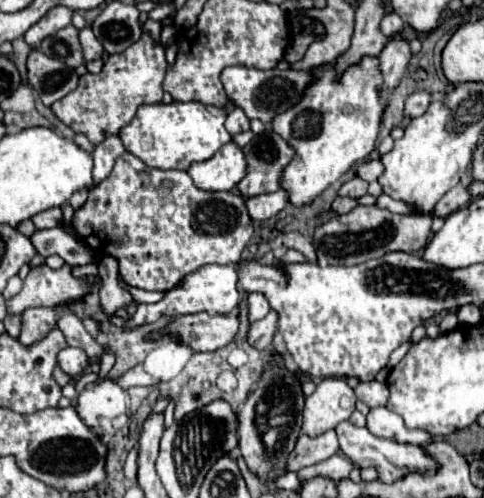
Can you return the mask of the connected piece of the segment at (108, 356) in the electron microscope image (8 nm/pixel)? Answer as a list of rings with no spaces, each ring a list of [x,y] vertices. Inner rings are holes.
[[[108,346],[104,347],[104,353],[100,359],[99,375],[104,379],[115,364],[116,358]]]

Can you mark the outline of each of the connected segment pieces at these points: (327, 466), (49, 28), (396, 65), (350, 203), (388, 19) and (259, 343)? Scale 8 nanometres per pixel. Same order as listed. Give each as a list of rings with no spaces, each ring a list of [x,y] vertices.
[[[337,453],[333,457],[329,457],[327,461],[323,463],[317,463],[317,465],[311,465],[311,467],[305,467],[299,471],[299,479],[307,479],[307,477],[315,477],[315,475],[323,475],[323,477],[331,477],[331,479],[347,479],[351,469],[355,469],[357,465],[351,461],[351,459],[345,459],[345,455]]]
[[[57,5],[53,7],[45,17],[41,17],[27,33],[25,33],[25,41],[31,45],[31,47],[37,47],[45,37],[49,35],[55,35],[61,27],[67,27],[71,23],[71,17],[73,17],[73,9],[65,7],[65,5]]]
[[[393,37],[387,41],[387,45],[383,47],[383,51],[379,53],[379,69],[383,73],[383,89],[391,91],[399,85],[407,63],[411,59],[411,51],[409,51],[409,43],[403,37]]]
[[[335,197],[331,203],[331,211],[339,213],[339,215],[349,213],[353,207],[355,207],[355,199],[351,199],[351,197]]]
[[[387,11],[385,17],[383,17],[383,21],[381,21],[381,33],[383,33],[385,37],[393,37],[393,35],[397,35],[401,29],[403,29],[403,19],[401,19],[399,15],[395,15],[393,11]]]
[[[271,309],[265,319],[251,325],[249,343],[257,349],[267,349],[267,347],[271,347],[275,333],[277,333],[277,311]]]

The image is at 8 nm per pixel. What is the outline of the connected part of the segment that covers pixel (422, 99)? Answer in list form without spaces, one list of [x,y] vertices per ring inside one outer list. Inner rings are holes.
[[[425,91],[413,93],[405,101],[405,115],[409,115],[411,119],[413,117],[419,117],[419,115],[423,115],[427,111],[429,103],[431,103],[431,95],[429,93],[425,93]]]

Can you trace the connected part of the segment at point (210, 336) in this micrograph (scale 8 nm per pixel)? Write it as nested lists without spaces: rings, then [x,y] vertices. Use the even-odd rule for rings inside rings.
[[[239,309],[227,315],[181,315],[177,317],[167,331],[175,333],[175,337],[189,345],[193,351],[217,351],[227,347],[239,329]]]

